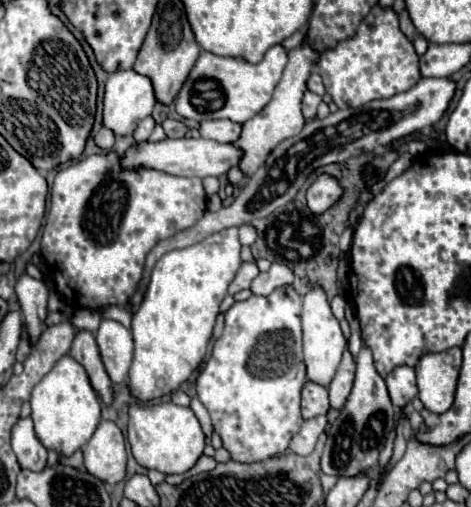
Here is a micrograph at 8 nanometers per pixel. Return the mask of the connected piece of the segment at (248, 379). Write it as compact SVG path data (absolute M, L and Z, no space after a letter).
M290 285L268 297L236 301L226 311L224 333L196 379L198 397L234 461L254 463L280 455L300 431L300 391L306 381L300 309L302 297Z

